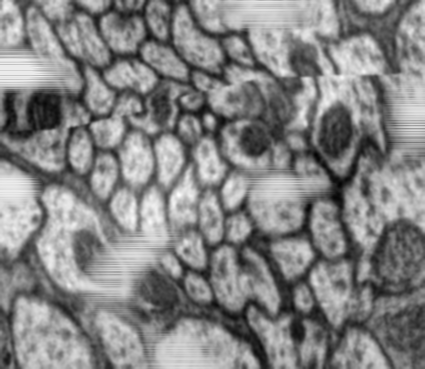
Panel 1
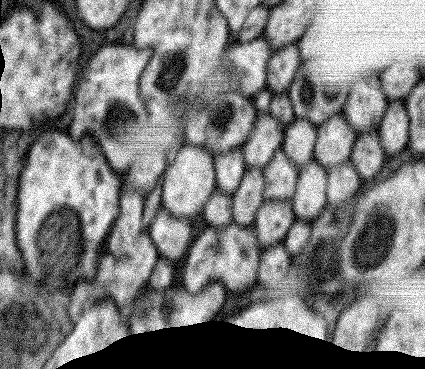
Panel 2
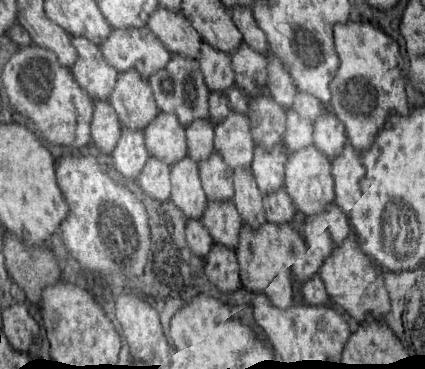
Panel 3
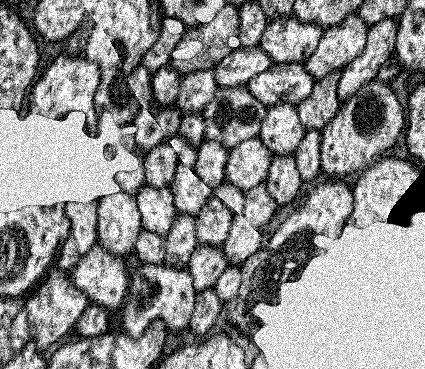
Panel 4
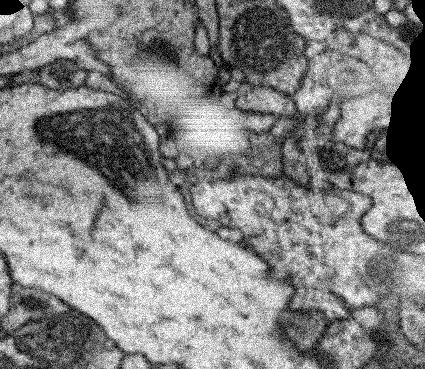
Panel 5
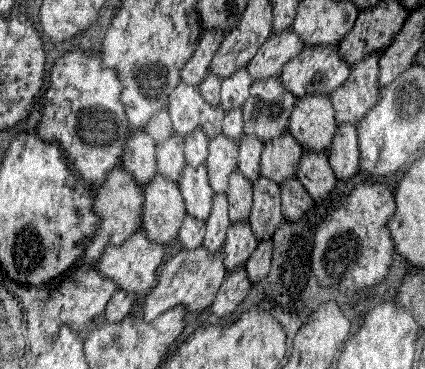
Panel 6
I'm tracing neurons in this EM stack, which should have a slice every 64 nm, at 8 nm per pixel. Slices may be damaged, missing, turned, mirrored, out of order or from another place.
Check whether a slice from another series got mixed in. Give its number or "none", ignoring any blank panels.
5

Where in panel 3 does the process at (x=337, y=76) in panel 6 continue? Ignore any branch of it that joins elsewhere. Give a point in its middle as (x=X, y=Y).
(x=126, y=49)

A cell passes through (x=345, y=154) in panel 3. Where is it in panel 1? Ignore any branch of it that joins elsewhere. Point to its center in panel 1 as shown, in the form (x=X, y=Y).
(x=326, y=236)

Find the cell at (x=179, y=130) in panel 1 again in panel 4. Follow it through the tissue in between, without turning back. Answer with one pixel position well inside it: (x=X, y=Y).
(x=193, y=125)

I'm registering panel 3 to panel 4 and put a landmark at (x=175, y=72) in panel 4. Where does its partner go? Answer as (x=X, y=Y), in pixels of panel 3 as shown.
(x=236, y=51)

